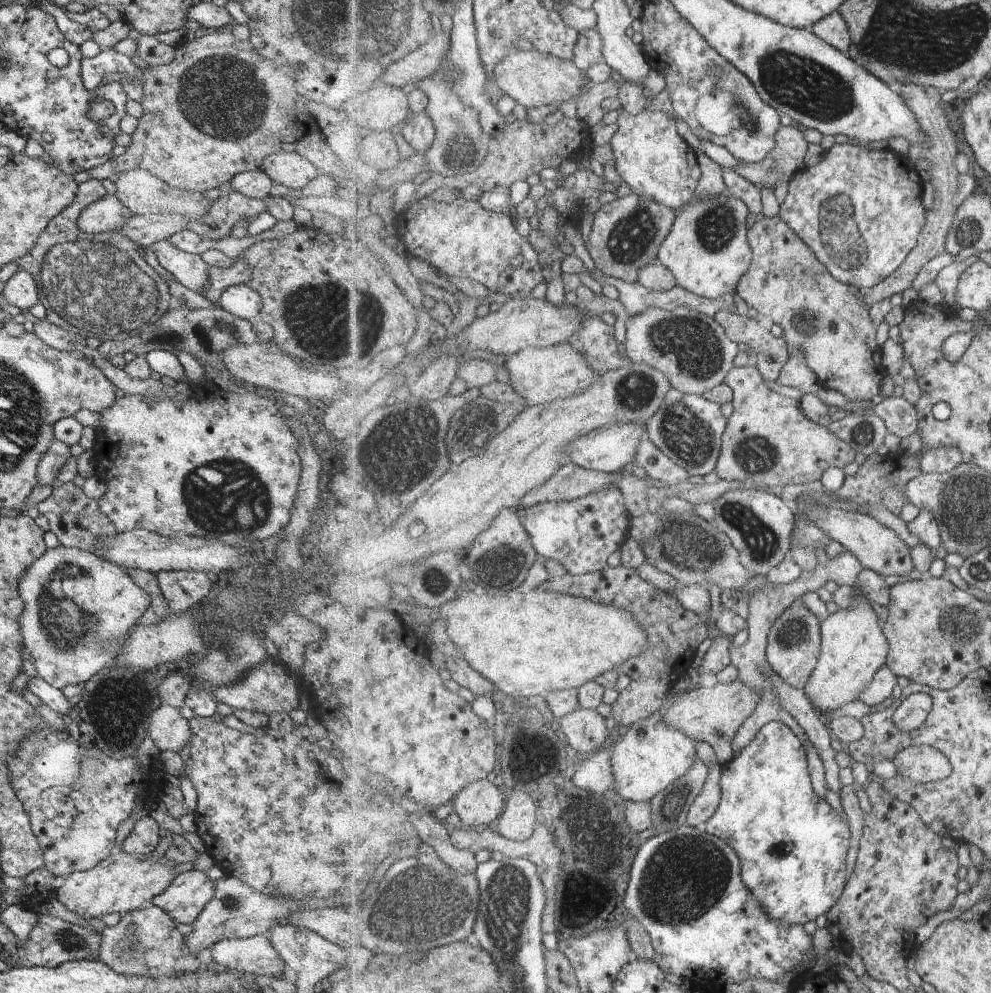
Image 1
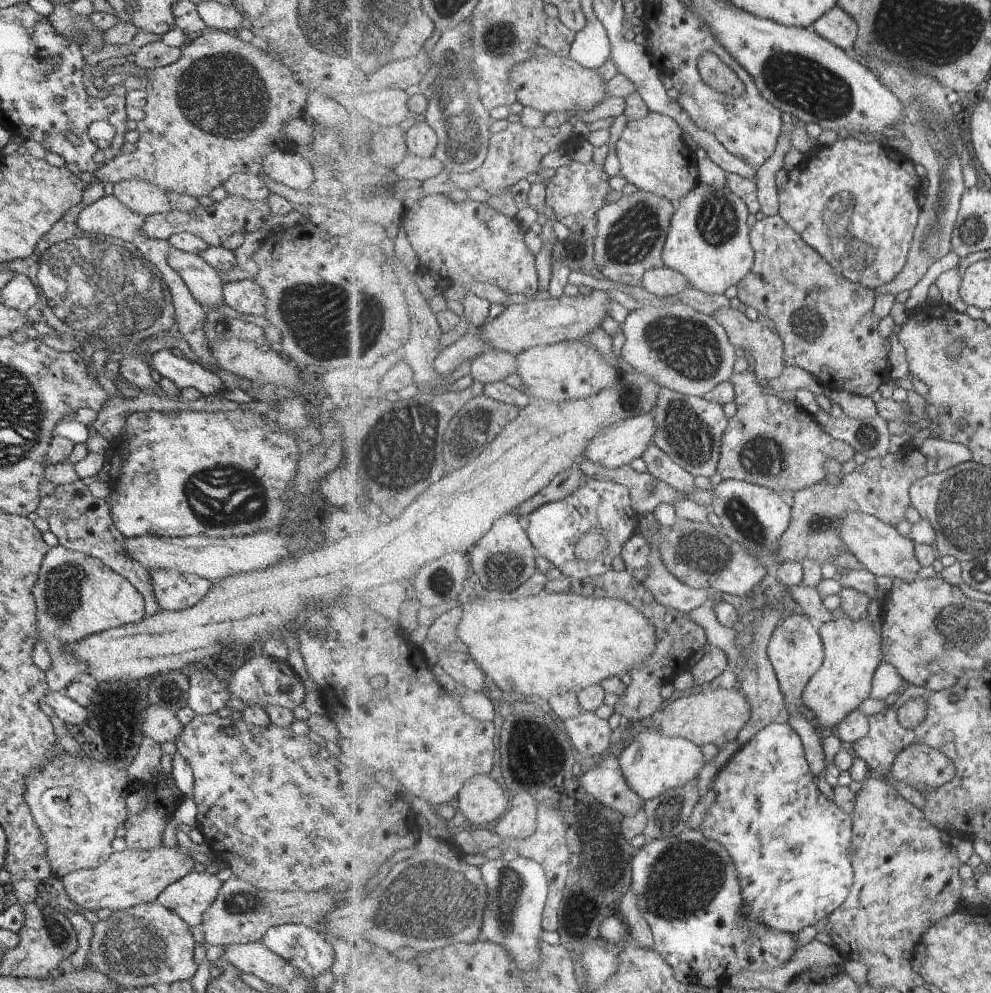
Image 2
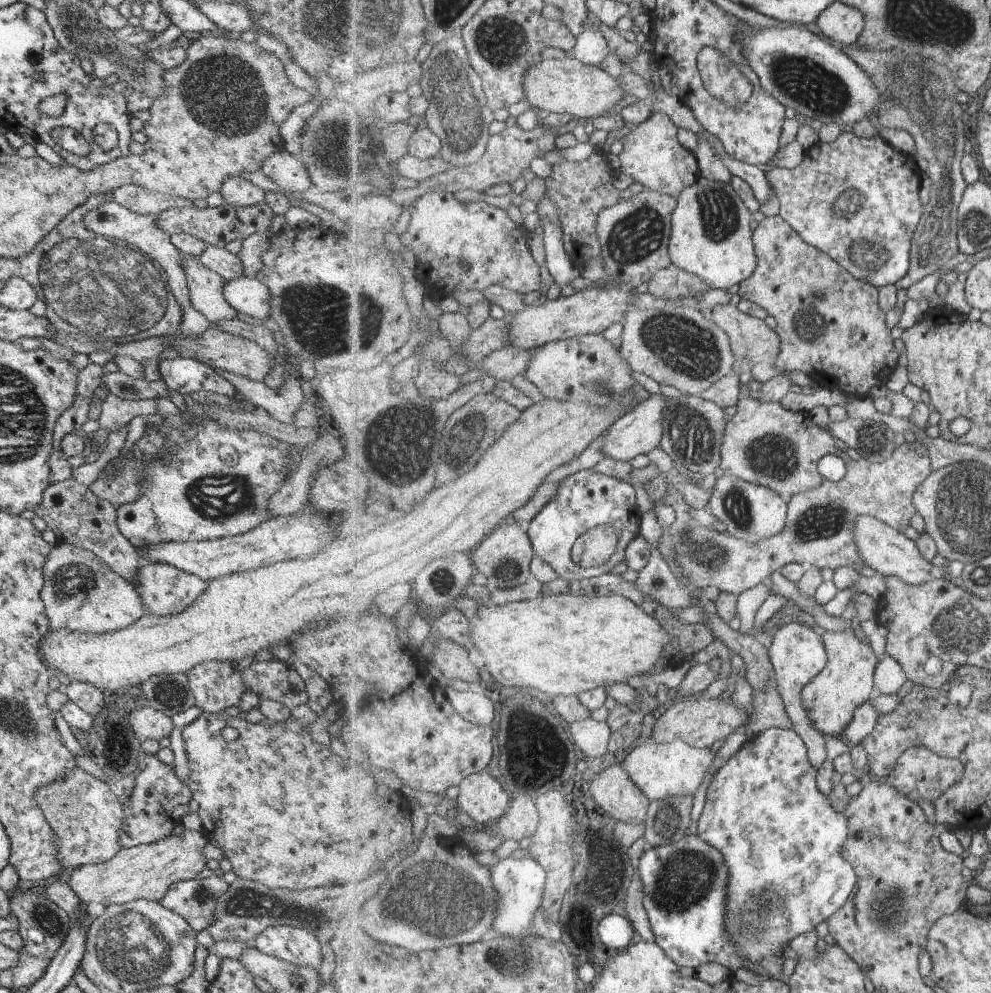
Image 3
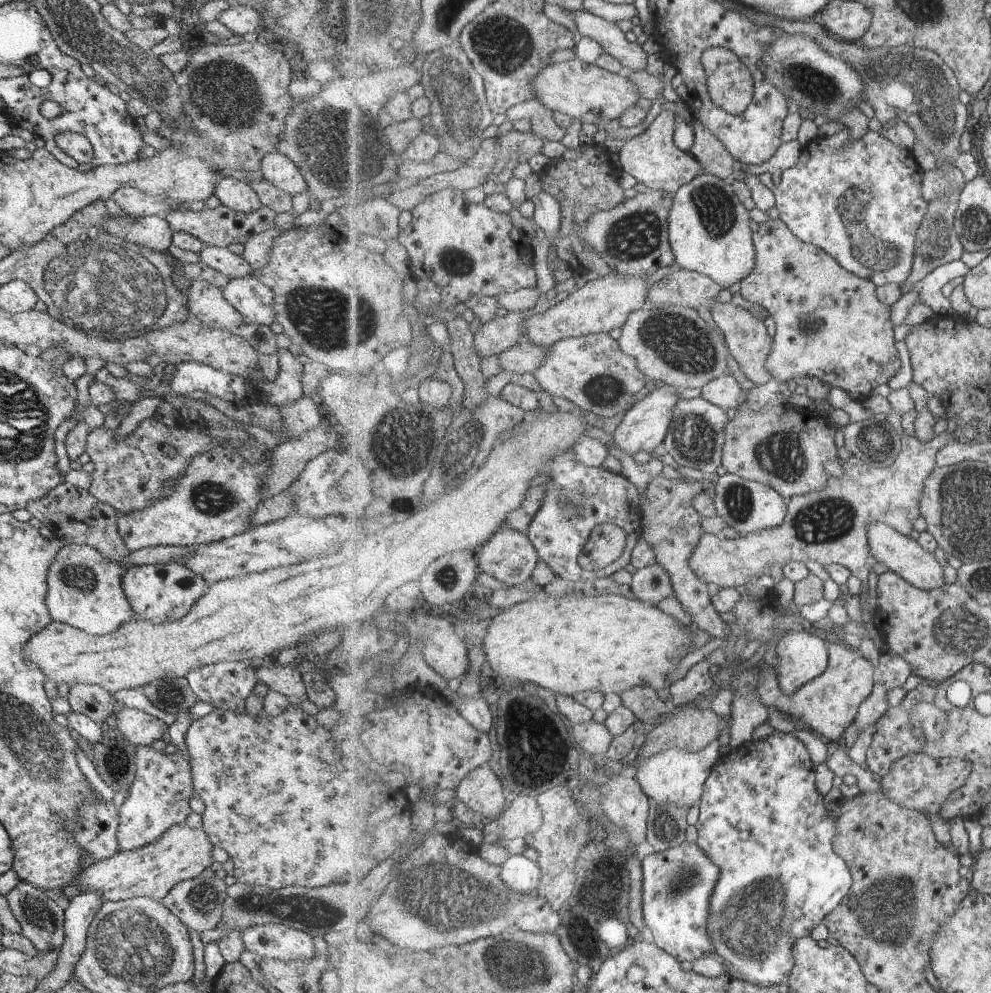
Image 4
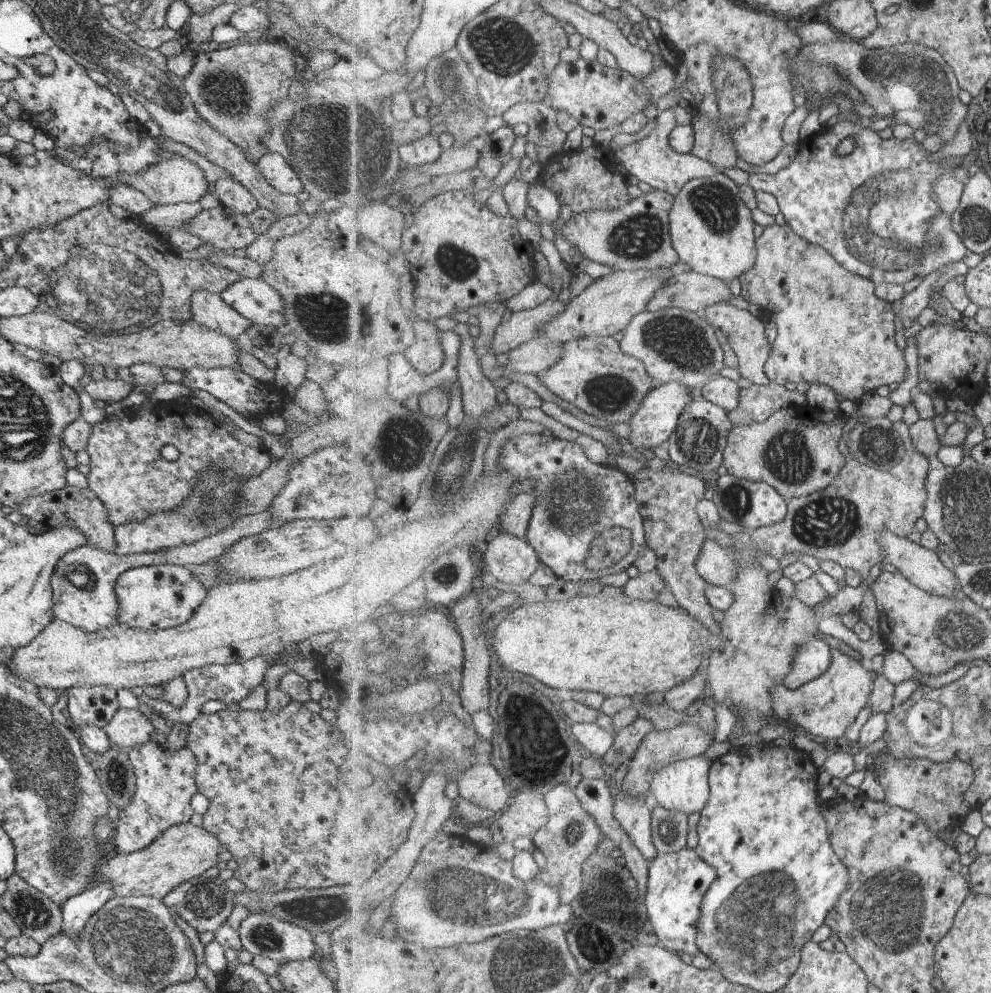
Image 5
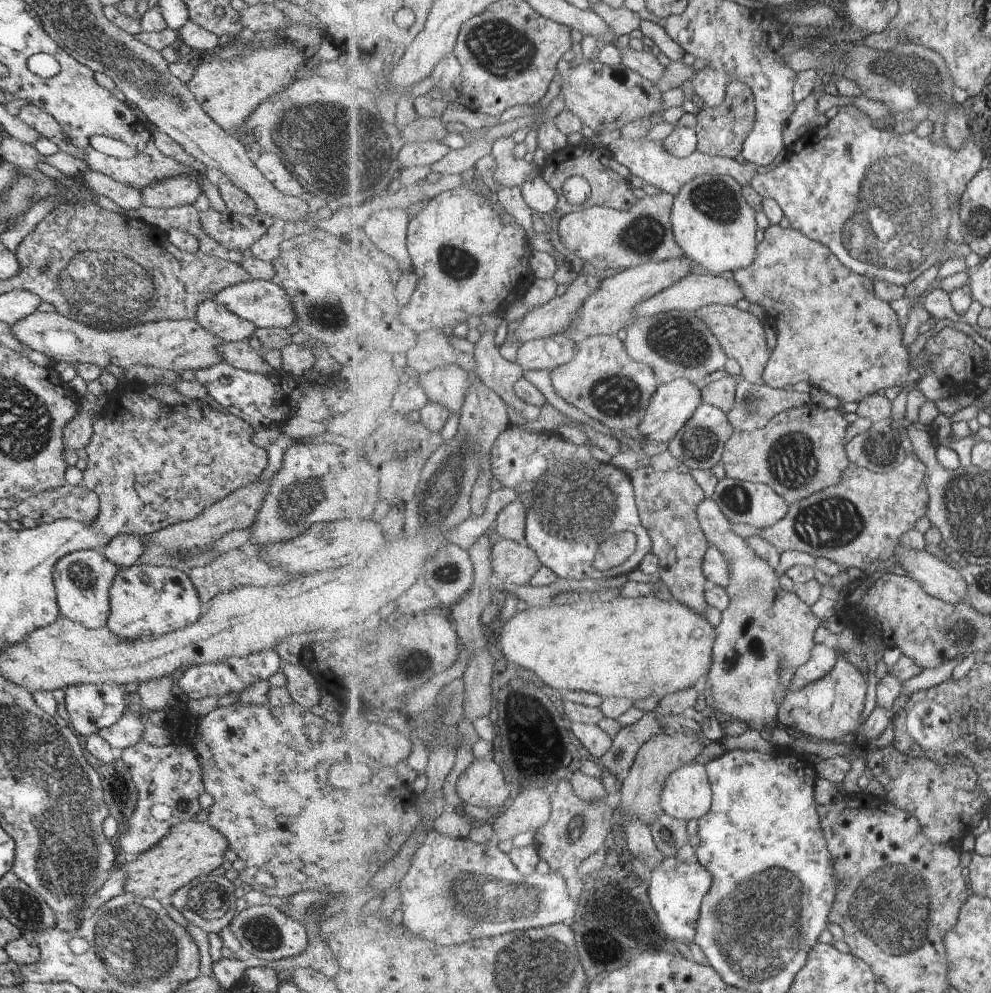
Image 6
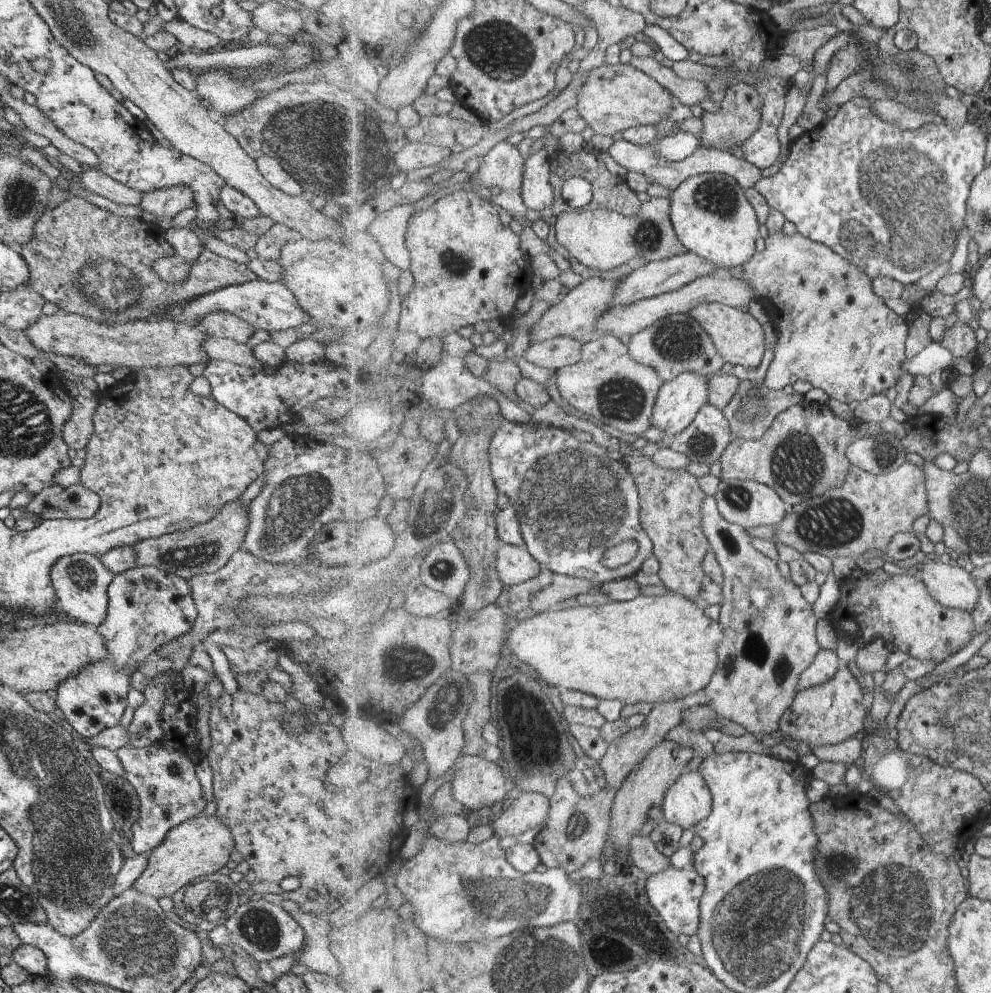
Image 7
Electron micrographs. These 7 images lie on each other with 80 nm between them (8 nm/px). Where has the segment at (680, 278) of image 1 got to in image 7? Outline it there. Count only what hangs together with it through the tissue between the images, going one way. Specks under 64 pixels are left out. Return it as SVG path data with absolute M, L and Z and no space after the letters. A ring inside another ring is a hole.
M719 173L693 176L672 192L672 224L676 228L680 242L688 247L688 251L712 262L715 267L731 268L751 262L751 258L756 254L755 242L759 238L761 228L756 208L752 206L745 192L735 178Z

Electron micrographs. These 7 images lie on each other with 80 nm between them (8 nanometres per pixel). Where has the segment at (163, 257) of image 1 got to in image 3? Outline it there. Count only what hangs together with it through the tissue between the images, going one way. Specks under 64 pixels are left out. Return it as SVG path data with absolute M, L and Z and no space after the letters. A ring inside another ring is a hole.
M187 258L180 259L182 269L186 278L186 287L189 290L188 301L197 313L203 315L210 324L221 323L222 321L230 321L236 318L236 310L229 306L229 303L224 299L222 293L223 280L212 270L205 268L196 258L190 260Z

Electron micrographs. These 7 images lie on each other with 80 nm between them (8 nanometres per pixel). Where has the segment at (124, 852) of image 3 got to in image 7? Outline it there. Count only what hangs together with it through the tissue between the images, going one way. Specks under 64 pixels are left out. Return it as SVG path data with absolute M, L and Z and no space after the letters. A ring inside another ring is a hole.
M199 814L167 831L164 839L148 852L147 864L132 882L132 887L156 899L171 896L195 878L217 873L219 868L225 866L233 850L235 850L234 840L228 826L215 815Z

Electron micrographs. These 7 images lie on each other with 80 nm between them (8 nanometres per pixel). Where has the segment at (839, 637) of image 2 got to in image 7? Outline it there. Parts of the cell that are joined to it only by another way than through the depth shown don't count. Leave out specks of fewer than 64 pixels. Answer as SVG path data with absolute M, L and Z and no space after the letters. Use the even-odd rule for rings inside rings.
M841 665L837 674L821 686L813 686L800 691L793 700L793 706L785 710L781 718L780 734L788 741L798 740L811 748L836 746L856 736L865 735L869 726L868 710L865 710L865 698L859 682L847 666Z

